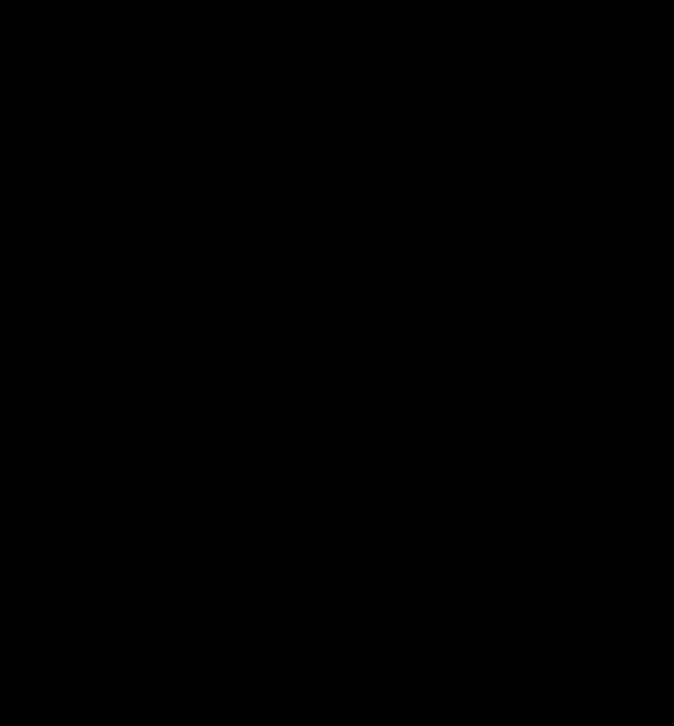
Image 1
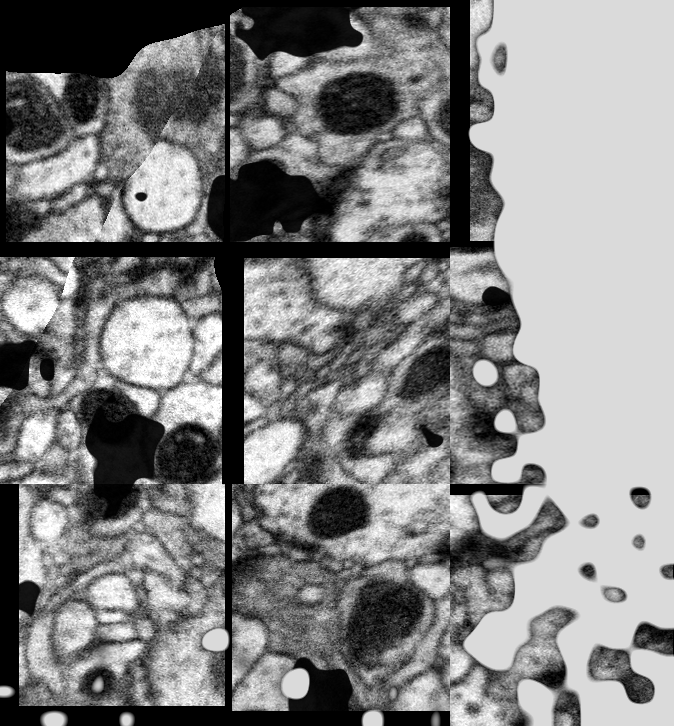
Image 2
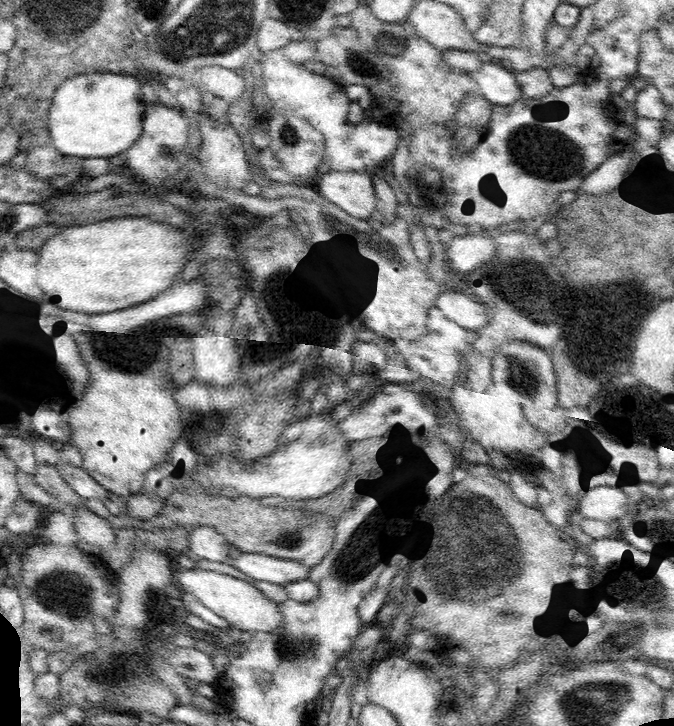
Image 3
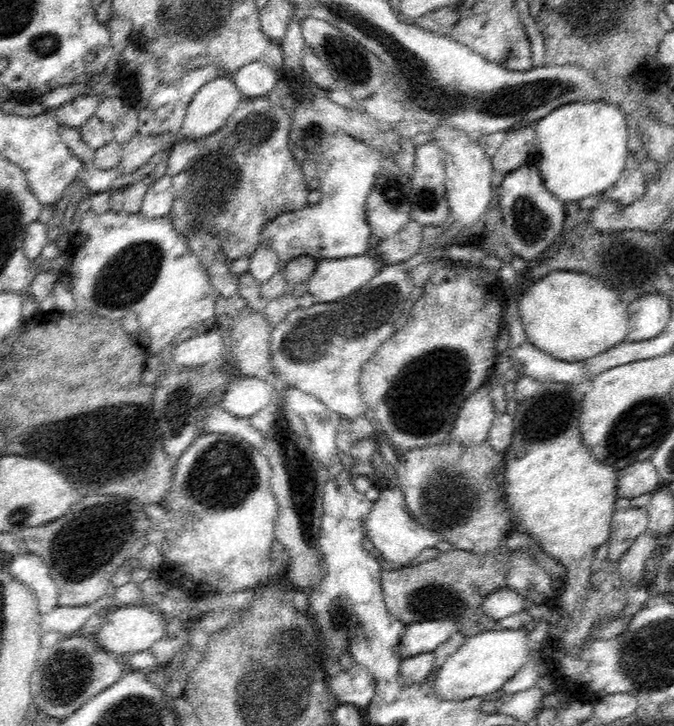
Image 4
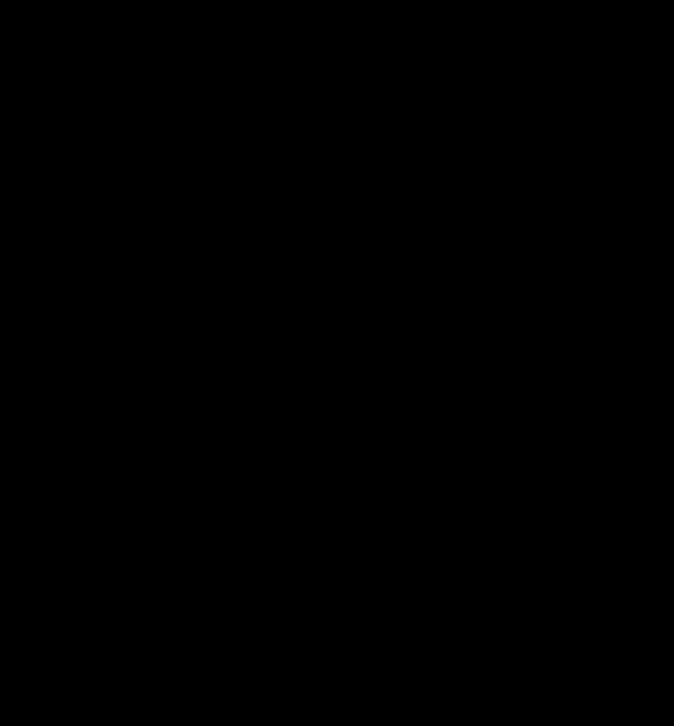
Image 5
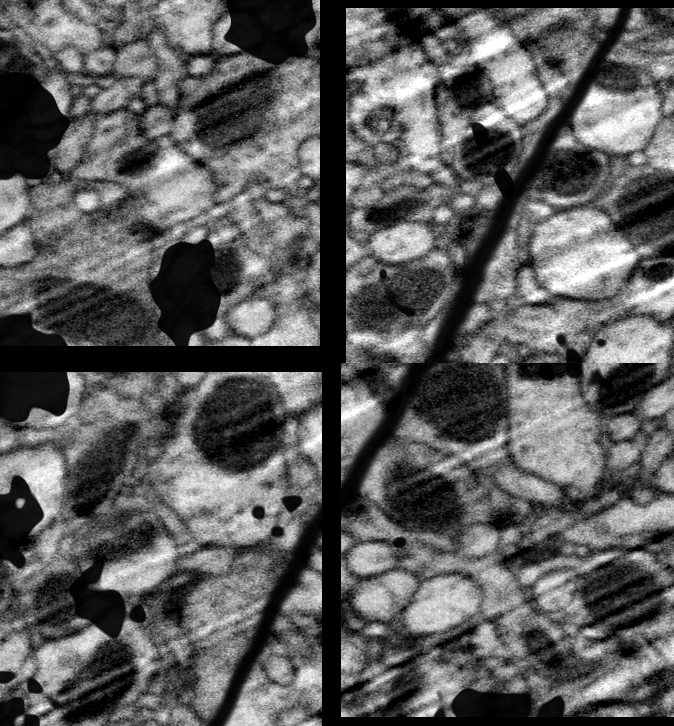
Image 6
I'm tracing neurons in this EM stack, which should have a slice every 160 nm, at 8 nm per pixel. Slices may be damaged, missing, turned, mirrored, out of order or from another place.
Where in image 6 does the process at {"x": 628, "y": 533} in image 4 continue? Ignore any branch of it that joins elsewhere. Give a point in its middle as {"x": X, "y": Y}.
{"x": 621, "y": 454}

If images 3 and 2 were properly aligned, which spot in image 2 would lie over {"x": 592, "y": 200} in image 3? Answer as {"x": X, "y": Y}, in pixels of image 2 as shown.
{"x": 304, "y": 562}

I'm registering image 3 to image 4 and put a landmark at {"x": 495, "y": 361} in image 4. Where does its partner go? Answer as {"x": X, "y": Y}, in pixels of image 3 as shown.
{"x": 231, "y": 279}

